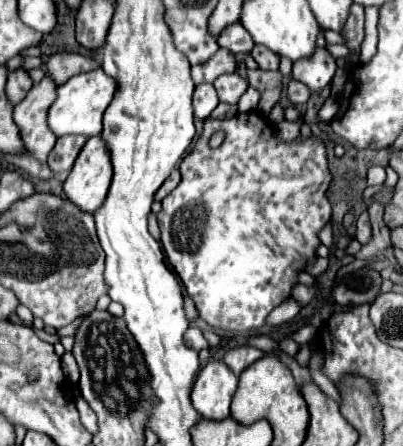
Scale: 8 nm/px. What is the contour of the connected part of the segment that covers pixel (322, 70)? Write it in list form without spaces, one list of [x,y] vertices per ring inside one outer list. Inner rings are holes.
[[[317,48],[313,58],[299,60],[293,64],[293,80],[307,84],[311,94],[317,94],[325,86],[329,86],[329,82],[333,80],[335,68],[337,68],[335,58],[325,48]]]

